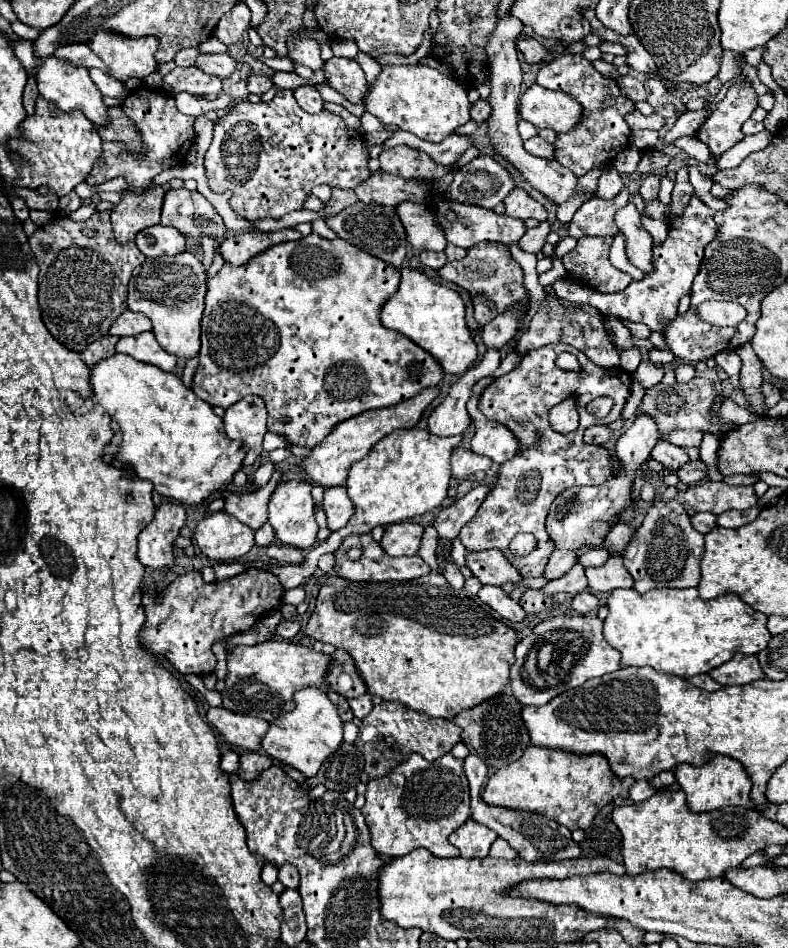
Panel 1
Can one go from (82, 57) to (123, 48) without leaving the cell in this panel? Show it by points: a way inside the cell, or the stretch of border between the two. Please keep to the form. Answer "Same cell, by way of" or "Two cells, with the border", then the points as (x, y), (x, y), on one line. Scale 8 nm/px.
Two cells, with the border (88, 43), (90, 50), (93, 51), (93, 53), (97, 55), (97, 57), (99, 57), (99, 59), (101, 59), (101, 61), (107, 66), (107, 72)

